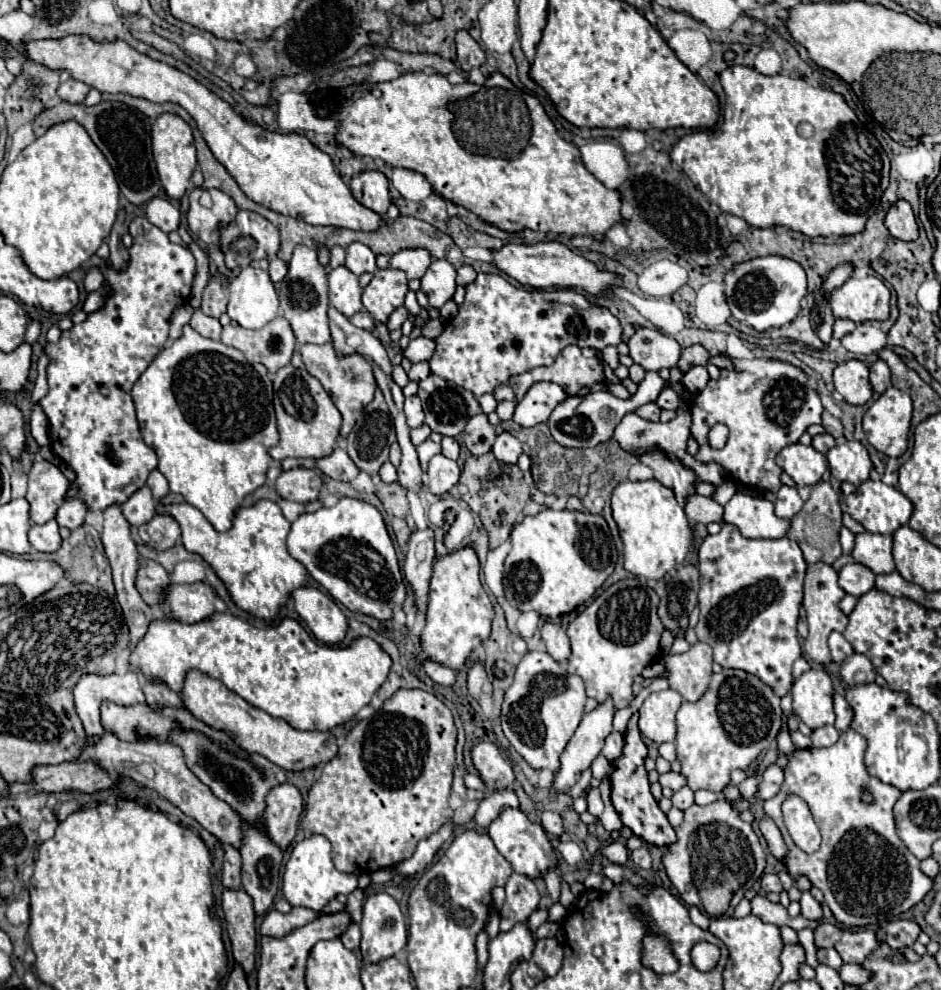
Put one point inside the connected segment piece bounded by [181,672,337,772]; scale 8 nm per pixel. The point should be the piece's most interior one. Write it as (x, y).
(254, 730)

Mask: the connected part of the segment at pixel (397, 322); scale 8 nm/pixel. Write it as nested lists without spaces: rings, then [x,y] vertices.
[[[399,306],[399,308],[389,316],[389,320],[387,320],[387,328],[389,328],[389,330],[397,330],[397,328],[401,328],[401,324],[407,320],[407,316],[409,316],[407,308],[405,308],[405,306]]]

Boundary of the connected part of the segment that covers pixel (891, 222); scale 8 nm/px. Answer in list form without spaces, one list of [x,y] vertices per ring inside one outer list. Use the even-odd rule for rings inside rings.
[[[897,200],[889,212],[887,212],[887,228],[891,232],[893,238],[899,240],[917,240],[919,232],[917,232],[917,222],[915,222],[915,214],[913,208],[907,200]]]

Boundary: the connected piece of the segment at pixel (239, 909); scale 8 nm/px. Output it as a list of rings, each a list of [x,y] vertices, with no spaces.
[[[239,888],[223,890],[223,912],[227,920],[227,934],[231,938],[233,958],[243,966],[245,972],[251,972],[255,966],[255,912],[251,896]]]

